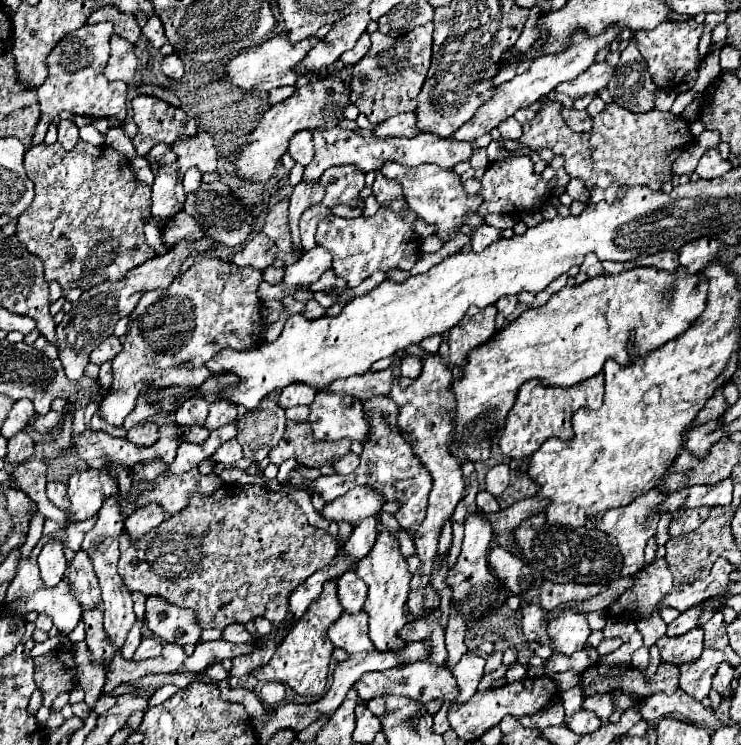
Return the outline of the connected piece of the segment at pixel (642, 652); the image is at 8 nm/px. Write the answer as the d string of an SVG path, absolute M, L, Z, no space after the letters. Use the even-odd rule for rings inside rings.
M647 647L637 649L637 651L631 655L631 665L637 667L637 669L647 669L647 665L649 665L649 649L647 649Z

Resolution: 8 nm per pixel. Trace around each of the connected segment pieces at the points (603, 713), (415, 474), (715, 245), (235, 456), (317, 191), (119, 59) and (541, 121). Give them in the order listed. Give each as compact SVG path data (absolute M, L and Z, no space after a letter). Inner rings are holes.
M605 693L605 695L591 695L591 697L587 697L583 701L583 709L589 709L589 711L597 713L601 719L607 719L615 711L611 697L613 695L609 695L609 693Z
M373 397L373 399L365 401L363 407L365 407L365 413L371 423L371 433L369 433L369 439L363 443L361 465L351 475L345 475L345 477L339 477L339 475L317 477L313 481L313 493L315 491L321 493L323 499L329 503L329 501L345 495L349 489L353 489L357 485L373 485L373 489L385 501L401 503L399 511L395 513L397 523L407 531L417 531L417 527L421 525L421 521L425 517L427 495L431 491L431 475L425 469L425 465L421 465L417 455L413 455L413 451L409 451L407 441L395 429L397 427L397 419L395 419L397 405L389 397ZM383 417L387 417L387 419L383 419Z
M705 237L705 239L695 239L693 243L687 243L679 249L679 261L689 273L699 273L701 269L711 263L719 251L721 243L719 239Z
M229 439L227 443L223 443L223 445L215 451L215 455L213 455L213 459L215 459L217 463L223 463L225 467L231 467L231 465L237 463L241 457L243 457L243 453L241 453L241 445L237 443L237 439Z
M299 183L293 187L293 193L289 197L289 229L291 229L291 239L293 239L293 247L303 253L303 245L301 245L301 237L299 237L299 219L303 215L305 209L321 203L323 199L323 187L319 183Z
M111 35L111 57L105 67L105 77L109 81L129 83L137 71L137 57L133 45L119 35Z
M549 101L539 113L523 123L523 135L517 139L523 147L549 149L565 159L565 171L585 183L589 191L589 201L599 203L601 199L613 203L621 187L645 185L653 191L661 189L673 179L673 161L689 147L693 141L689 133L689 123L671 111L647 111L633 113L617 103L605 105L605 109L593 117L593 127L589 133L575 133L565 125L561 115L561 103Z

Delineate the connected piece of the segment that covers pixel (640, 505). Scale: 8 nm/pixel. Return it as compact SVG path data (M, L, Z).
M655 487L653 491L641 495L641 499L633 499L633 503L629 503L629 507L617 507L613 511L607 511L605 517L601 519L601 523L597 523L595 527L599 531L605 531L607 535L617 539L619 551L623 555L623 569L621 569L621 577L631 577L637 571L641 571L641 567L645 567L643 561L643 549L647 545L647 541L655 535L655 527L657 527L657 507L667 499L669 495L661 495L661 487Z

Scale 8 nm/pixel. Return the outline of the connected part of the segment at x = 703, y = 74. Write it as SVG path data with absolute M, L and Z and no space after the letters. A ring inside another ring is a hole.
M711 45L711 51L707 53L705 61L699 67L699 77L697 77L697 83L693 85L699 93L705 91L709 87L709 83L713 83L713 79L721 73L721 67L719 67L719 51L721 51L721 45Z

